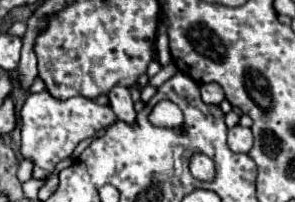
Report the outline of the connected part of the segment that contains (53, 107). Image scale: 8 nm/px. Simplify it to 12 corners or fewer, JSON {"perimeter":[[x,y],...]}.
{"perimeter":[[30,94],[20,154],[46,180],[82,140],[114,122],[110,106]]}

